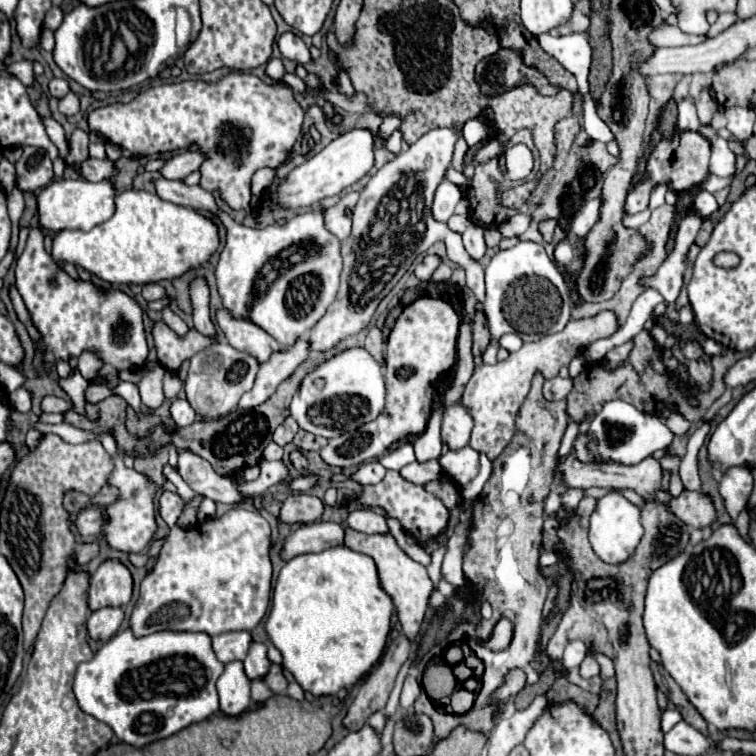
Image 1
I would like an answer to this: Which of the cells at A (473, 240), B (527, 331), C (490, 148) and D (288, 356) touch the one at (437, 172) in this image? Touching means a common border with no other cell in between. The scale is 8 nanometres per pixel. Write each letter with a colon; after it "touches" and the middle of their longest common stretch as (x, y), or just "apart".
A: touches (466, 250)
B: touches (484, 284)
C: apart
D: touches (308, 344)

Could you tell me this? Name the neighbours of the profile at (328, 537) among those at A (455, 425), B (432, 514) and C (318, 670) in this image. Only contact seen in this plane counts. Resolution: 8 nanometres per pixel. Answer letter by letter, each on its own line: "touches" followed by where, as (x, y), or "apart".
A: apart
B: apart
C: touches (314, 552)

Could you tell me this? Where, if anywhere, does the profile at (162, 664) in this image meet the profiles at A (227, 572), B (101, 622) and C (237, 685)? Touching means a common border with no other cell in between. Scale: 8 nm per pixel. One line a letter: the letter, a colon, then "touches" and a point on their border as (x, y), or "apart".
A: touches (167, 629)
B: touches (112, 636)
C: touches (216, 688)

